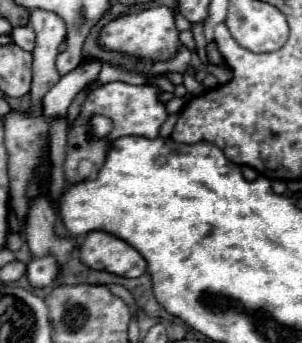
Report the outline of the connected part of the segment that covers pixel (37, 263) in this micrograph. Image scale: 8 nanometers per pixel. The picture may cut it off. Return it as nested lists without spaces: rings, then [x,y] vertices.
[[[52,254],[42,258],[32,258],[28,264],[28,280],[34,288],[44,288],[52,284],[58,270],[60,270],[60,264]]]

